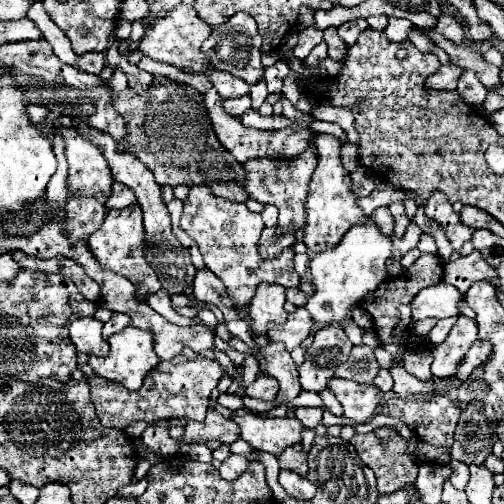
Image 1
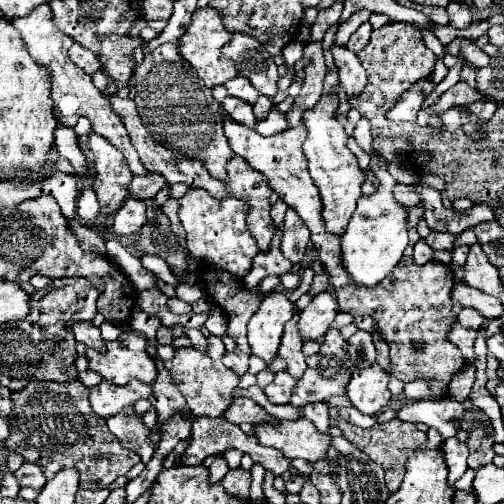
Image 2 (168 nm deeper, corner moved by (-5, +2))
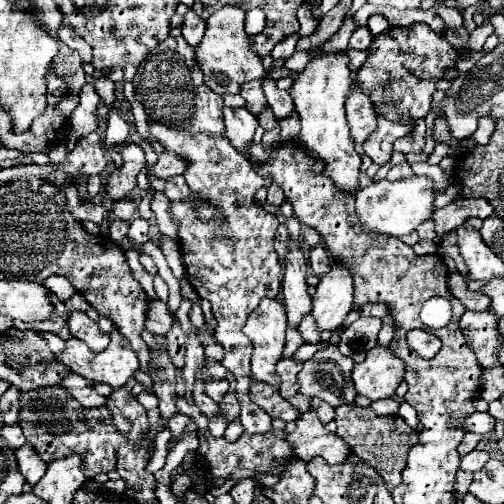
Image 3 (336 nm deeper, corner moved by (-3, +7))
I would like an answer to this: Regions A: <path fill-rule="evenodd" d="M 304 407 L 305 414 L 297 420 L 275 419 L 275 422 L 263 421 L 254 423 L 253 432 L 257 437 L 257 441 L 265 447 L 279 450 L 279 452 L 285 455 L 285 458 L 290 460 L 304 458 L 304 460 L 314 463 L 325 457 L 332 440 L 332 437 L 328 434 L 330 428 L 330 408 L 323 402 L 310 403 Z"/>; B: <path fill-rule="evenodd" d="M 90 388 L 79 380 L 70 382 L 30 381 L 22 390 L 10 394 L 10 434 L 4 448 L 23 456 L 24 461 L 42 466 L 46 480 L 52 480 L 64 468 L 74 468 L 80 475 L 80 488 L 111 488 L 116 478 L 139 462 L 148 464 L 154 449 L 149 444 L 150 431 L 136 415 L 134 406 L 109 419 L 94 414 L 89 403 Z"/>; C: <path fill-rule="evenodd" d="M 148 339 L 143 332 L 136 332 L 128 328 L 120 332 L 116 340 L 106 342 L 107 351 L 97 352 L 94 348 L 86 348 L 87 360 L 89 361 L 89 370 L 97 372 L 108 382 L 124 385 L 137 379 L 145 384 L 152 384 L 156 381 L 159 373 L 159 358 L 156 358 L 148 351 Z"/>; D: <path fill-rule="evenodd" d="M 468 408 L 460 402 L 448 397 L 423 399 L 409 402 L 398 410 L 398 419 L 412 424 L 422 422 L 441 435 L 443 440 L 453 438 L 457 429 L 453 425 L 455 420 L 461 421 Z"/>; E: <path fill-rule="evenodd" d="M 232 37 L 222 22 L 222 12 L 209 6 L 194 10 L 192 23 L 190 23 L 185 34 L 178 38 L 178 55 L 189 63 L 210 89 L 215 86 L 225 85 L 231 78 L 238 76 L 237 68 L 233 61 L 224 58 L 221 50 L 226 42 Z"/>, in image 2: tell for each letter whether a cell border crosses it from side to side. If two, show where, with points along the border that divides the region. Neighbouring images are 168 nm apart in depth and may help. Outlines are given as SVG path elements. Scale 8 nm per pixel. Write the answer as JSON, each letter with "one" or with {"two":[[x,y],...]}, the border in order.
{"A":{"two":[[303,417],[306,417],[319,431],[327,434]]},"B":{"two":[[106,419],[105,423],[108,429],[124,447],[134,451],[140,461]]},"C":"one","D":"one","E":"one"}

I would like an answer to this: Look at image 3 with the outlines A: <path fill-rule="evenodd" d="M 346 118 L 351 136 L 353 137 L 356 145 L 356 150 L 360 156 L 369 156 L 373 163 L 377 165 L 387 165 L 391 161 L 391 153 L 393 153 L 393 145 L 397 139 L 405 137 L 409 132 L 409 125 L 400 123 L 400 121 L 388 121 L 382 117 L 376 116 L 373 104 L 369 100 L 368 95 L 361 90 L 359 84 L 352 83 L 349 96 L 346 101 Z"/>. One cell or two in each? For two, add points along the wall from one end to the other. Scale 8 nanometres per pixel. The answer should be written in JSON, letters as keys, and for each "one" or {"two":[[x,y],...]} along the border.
{"A":{"two":[[379,117],[374,130],[361,145],[364,153]]}}

